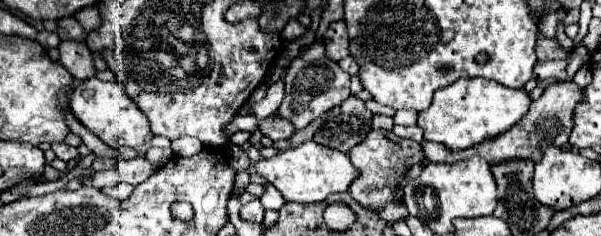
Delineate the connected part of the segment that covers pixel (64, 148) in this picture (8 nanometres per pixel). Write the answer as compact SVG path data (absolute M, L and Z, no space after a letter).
M52 143L52 151L56 153L58 159L62 159L62 161L66 161L66 163L78 157L78 149L76 149L76 147L70 147L70 145L66 145L66 143Z

